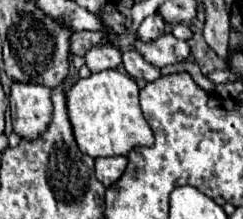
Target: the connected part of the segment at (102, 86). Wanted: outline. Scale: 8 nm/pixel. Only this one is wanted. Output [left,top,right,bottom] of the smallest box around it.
[67,70,153,158]

